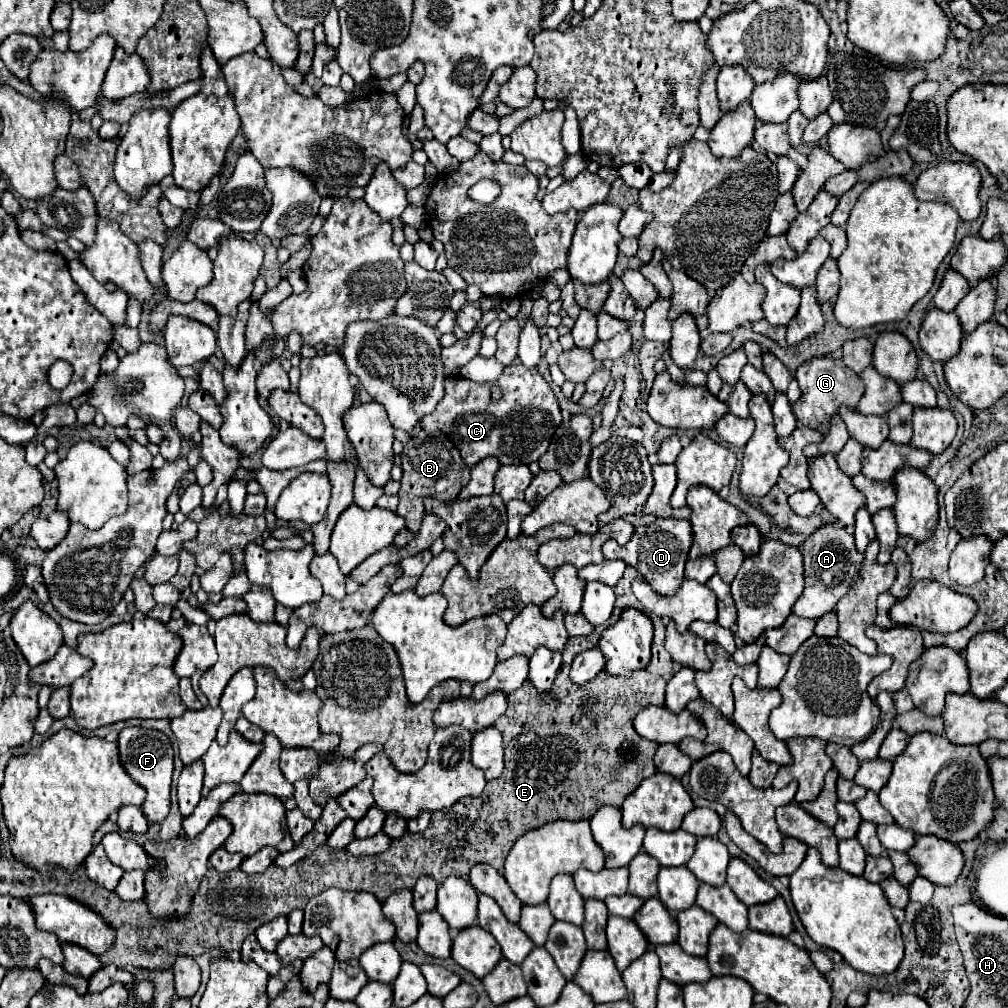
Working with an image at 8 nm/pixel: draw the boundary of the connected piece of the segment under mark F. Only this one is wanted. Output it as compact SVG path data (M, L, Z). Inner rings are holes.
M129 726L119 732L117 746L119 746L119 760L125 772L147 792L145 804L141 808L145 818L149 820L149 824L159 824L169 814L169 790L171 790L171 776L173 776L171 740L159 730Z

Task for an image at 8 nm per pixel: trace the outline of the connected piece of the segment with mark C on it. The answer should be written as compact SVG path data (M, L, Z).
M515 360L511 366L503 370L497 384L501 386L503 396L499 400L493 400L491 384L477 384L467 378L453 376L445 380L445 396L437 404L437 408L429 416L421 418L421 428L425 432L429 434L443 432L445 436L449 436L449 440L453 440L455 448L461 452L461 458L469 468L473 468L487 456L495 456L501 466L505 464L527 464L529 466L531 462L537 462L547 452L549 440L553 438L553 432L561 424L561 410L559 410L557 398L537 368L529 370L521 364L521 360Z

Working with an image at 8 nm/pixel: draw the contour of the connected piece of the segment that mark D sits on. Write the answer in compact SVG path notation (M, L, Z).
M657 518L653 524L635 528L635 534L625 546L619 546L615 540L607 540L603 544L603 556L607 560L623 560L627 566L635 568L653 590L657 590L661 596L671 596L681 588L681 582L685 580L685 562L691 548L691 526L687 520L675 520L675 518Z

